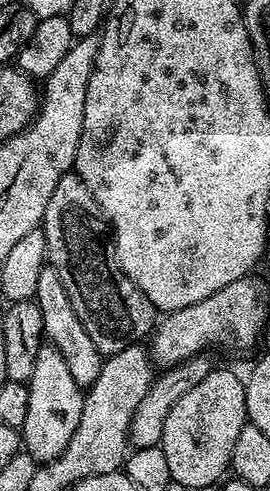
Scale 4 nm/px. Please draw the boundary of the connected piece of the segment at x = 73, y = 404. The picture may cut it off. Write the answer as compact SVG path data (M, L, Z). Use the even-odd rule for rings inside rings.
M52 345L42 346L27 386L27 417L19 428L19 434L23 440L23 451L38 465L44 465L53 462L61 456L63 449L67 449L67 441L71 441L75 425L79 425L79 413L83 413L85 397L82 388L68 372L67 363Z

